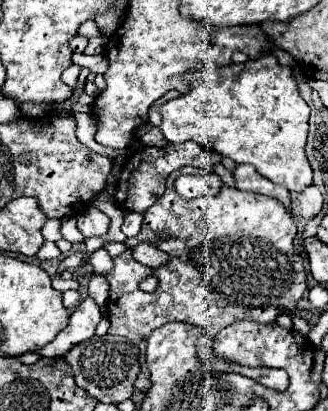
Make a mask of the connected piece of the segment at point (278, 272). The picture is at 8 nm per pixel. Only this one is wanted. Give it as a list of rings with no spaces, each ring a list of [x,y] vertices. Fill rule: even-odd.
[[[186,166],[168,176],[166,192],[144,212],[140,234],[126,240],[126,252],[114,260],[114,270],[106,278],[110,284],[110,334],[124,336],[140,348],[140,374],[134,382],[134,390],[142,394],[152,386],[144,358],[148,332],[166,322],[184,322],[202,332],[216,330],[216,334],[236,320],[276,322],[278,314],[296,306],[308,288],[304,260],[294,248],[298,230],[292,214],[280,202],[268,196],[240,192],[226,184],[220,188],[218,196],[188,202],[174,190],[174,180],[180,174],[204,174],[204,170]],[[158,232],[166,232],[168,240],[156,240]],[[142,240],[148,240],[158,250],[166,252],[170,256],[168,264],[148,268],[134,260],[132,248]],[[182,260],[188,264],[186,268],[178,264]],[[146,276],[160,276],[160,286],[152,294],[138,288],[140,280]]]

